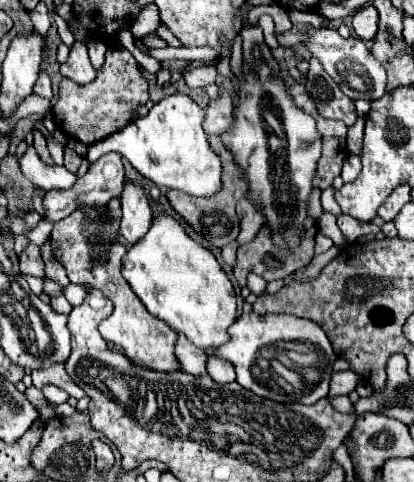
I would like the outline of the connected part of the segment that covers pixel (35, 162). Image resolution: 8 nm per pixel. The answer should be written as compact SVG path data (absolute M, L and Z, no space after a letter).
M33 147L27 149L27 153L19 159L19 167L21 173L37 187L41 187L43 191L65 191L71 189L77 183L77 173L67 171L65 167L59 165L45 165Z

